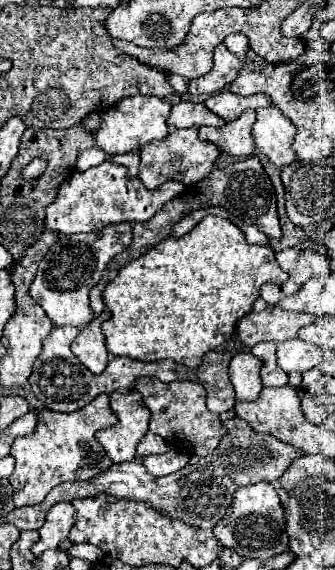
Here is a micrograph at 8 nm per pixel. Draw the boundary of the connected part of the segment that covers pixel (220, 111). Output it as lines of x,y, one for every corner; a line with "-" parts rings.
222,90
222,92
212,94
204,104
208,106
208,110
212,110
214,114
218,114
226,122
232,122
232,120
236,120
246,110
272,106
272,100
266,94
238,96
238,94
232,94
230,90

